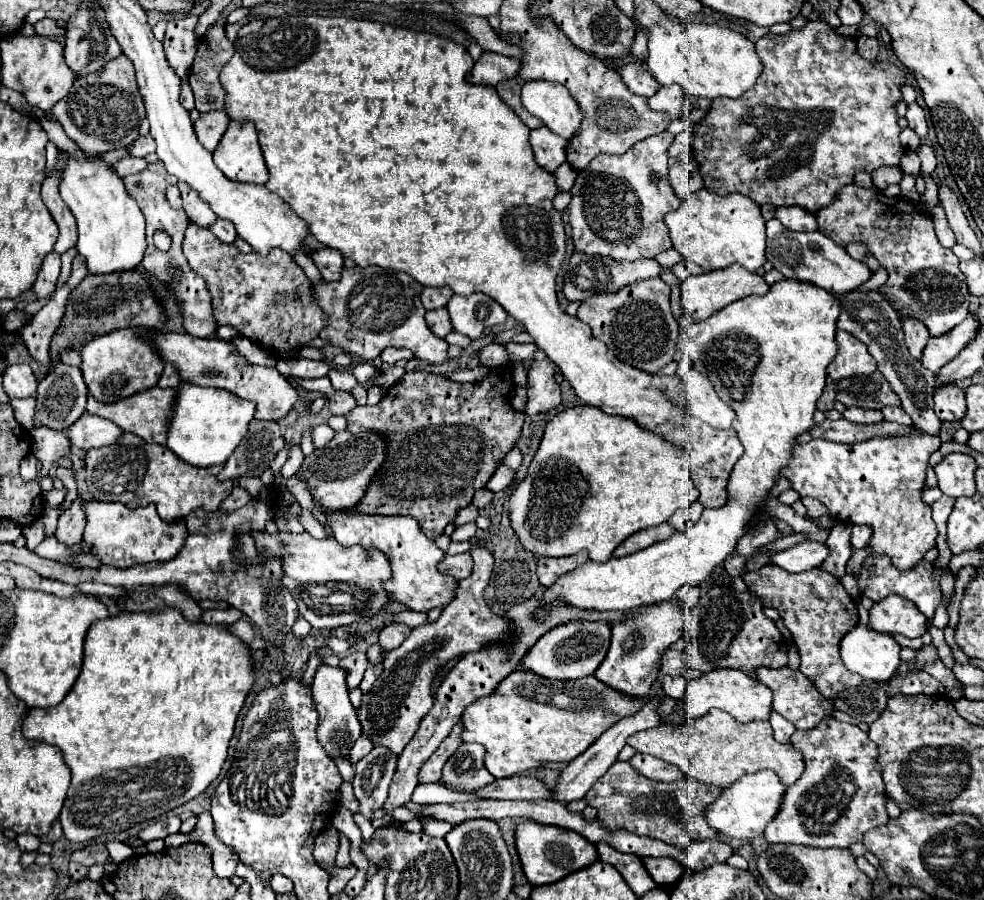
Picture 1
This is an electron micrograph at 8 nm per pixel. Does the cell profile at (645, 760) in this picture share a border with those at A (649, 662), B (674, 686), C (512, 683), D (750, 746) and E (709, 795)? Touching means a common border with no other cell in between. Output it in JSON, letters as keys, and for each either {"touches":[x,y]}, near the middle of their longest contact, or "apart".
{"A":"apart","B":"apart","C":"apart","D":{"touches":[663,760]},"E":{"touches":[650,778]}}

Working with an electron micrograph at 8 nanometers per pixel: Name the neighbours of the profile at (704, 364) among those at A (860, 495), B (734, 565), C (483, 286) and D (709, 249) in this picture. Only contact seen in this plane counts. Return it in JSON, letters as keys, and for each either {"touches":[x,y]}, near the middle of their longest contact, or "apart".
{"A":{"touches":[788,460]},"B":{"touches":[726,559]},"C":{"touches":[730,472]},"D":"apart"}

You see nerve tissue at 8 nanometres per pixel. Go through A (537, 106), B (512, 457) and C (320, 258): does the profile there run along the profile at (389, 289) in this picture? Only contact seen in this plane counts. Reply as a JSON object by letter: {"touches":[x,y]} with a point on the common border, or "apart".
{"A":"apart","B":"apart","C":{"touches":[334,280]}}

